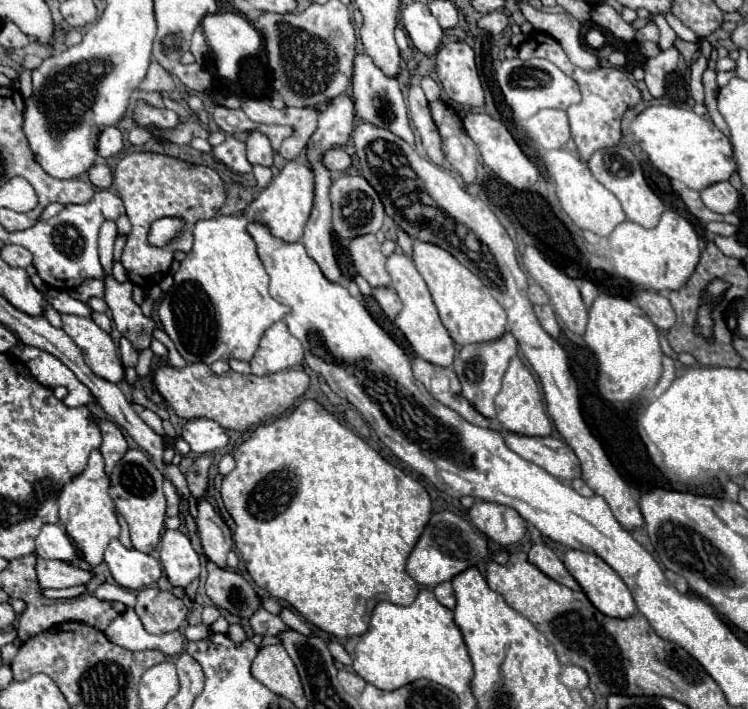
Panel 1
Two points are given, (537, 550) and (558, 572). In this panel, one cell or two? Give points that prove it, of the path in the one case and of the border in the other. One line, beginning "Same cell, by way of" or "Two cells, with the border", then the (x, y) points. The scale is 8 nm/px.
Same cell, by way of (555, 570)

